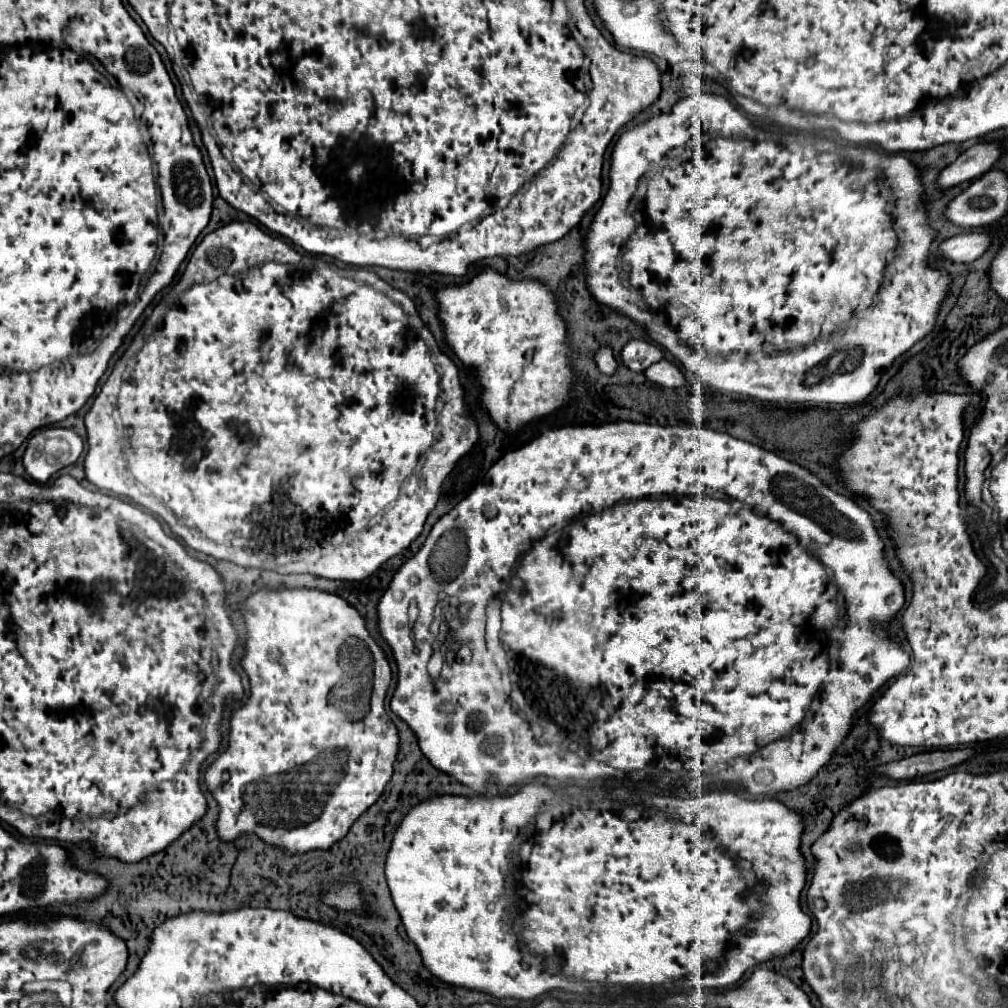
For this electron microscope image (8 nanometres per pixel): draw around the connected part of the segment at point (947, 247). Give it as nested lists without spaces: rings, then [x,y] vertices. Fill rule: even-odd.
[[[974,231],[958,235],[940,243],[940,257],[952,263],[972,263],[982,257],[992,245],[992,235],[984,231]]]

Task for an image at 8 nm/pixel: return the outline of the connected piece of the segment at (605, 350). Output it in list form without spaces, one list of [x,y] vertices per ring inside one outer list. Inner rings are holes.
[[[602,347],[602,349],[596,353],[594,361],[596,361],[598,369],[600,369],[602,373],[606,373],[606,375],[612,375],[612,373],[616,371],[616,367],[618,367],[618,363],[616,363],[610,347]]]

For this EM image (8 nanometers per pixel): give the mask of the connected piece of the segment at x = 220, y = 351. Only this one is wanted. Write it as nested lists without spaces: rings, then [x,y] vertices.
[[[232,221],[222,225],[208,233],[200,245],[196,245],[186,271],[178,281],[196,283],[196,287],[188,287],[188,291],[176,291],[176,287],[172,287],[170,295],[166,297],[170,299],[170,305],[162,323],[144,339],[142,349],[128,361],[132,367],[126,371],[126,379],[118,389],[112,411],[102,407],[98,403],[100,399],[94,399],[84,417],[88,431],[88,455],[84,459],[86,479],[98,489],[112,491],[120,497],[130,497],[130,501],[136,505],[142,505],[154,515],[162,517],[170,529],[186,541],[188,547],[210,557],[232,561],[242,567],[270,569],[282,575],[310,573],[338,581],[362,581],[390,557],[402,553],[422,533],[428,513],[432,507],[436,507],[442,495],[444,479],[476,445],[478,423],[466,405],[466,391],[460,383],[458,365],[438,349],[434,335],[422,323],[416,311],[416,303],[406,293],[394,289],[371,271],[338,269],[320,257],[302,253],[300,261],[296,261],[298,253],[286,241],[262,231],[262,227],[252,221]]]

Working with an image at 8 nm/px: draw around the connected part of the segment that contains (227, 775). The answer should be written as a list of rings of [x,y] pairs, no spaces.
[[[262,589],[254,593],[244,607],[244,621],[248,627],[248,643],[246,657],[242,659],[242,667],[250,677],[250,697],[248,701],[232,713],[230,721],[230,745],[226,753],[222,753],[206,771],[206,785],[210,787],[214,799],[220,805],[220,815],[216,821],[218,837],[224,841],[234,841],[240,833],[256,833],[268,845],[284,847],[288,853],[308,851],[308,849],[330,849],[336,841],[340,841],[350,825],[382,795],[386,783],[392,777],[392,763],[398,753],[398,731],[384,709],[386,691],[392,681],[392,671],[386,661],[384,651],[366,631],[364,617],[350,607],[344,599],[322,593],[318,589],[284,589],[270,591]]]

